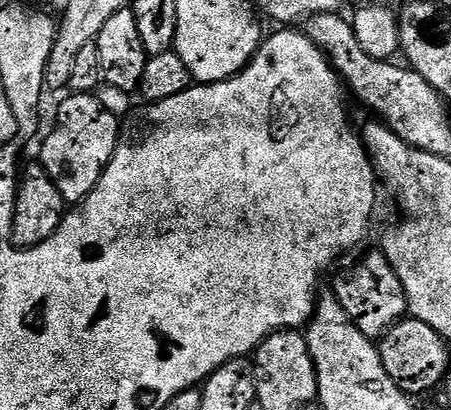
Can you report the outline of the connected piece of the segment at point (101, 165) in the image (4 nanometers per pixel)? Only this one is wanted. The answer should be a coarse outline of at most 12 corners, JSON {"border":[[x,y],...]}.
{"border":[[71,93],[41,165],[64,204],[101,181],[121,142],[118,117]]}

